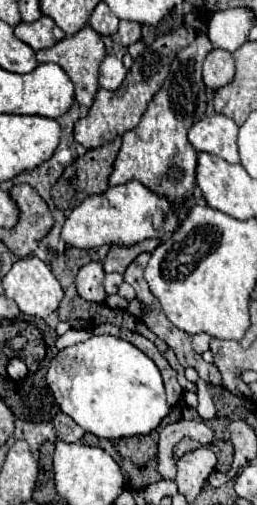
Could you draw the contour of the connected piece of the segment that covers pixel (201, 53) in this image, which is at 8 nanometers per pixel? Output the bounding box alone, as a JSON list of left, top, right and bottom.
[109,26,215,206]

